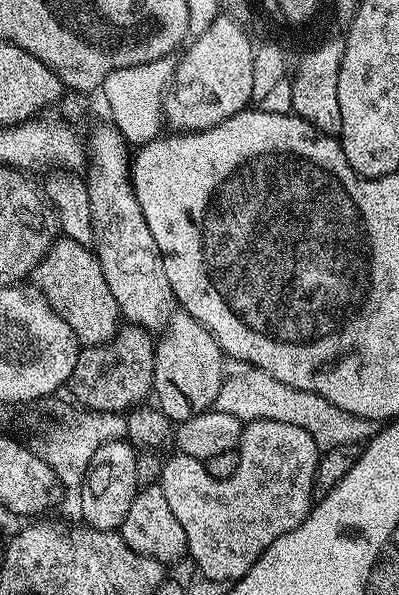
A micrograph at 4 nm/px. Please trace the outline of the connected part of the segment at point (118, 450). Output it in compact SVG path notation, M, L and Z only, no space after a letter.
M127 439L107 441L104 445L94 451L94 456L90 458L88 469L84 474L84 480L78 491L80 497L80 512L84 515L83 523L89 528L98 528L107 532L119 530L122 522L130 511L130 502L134 502L138 485L136 483L136 456L137 449L133 447Z

